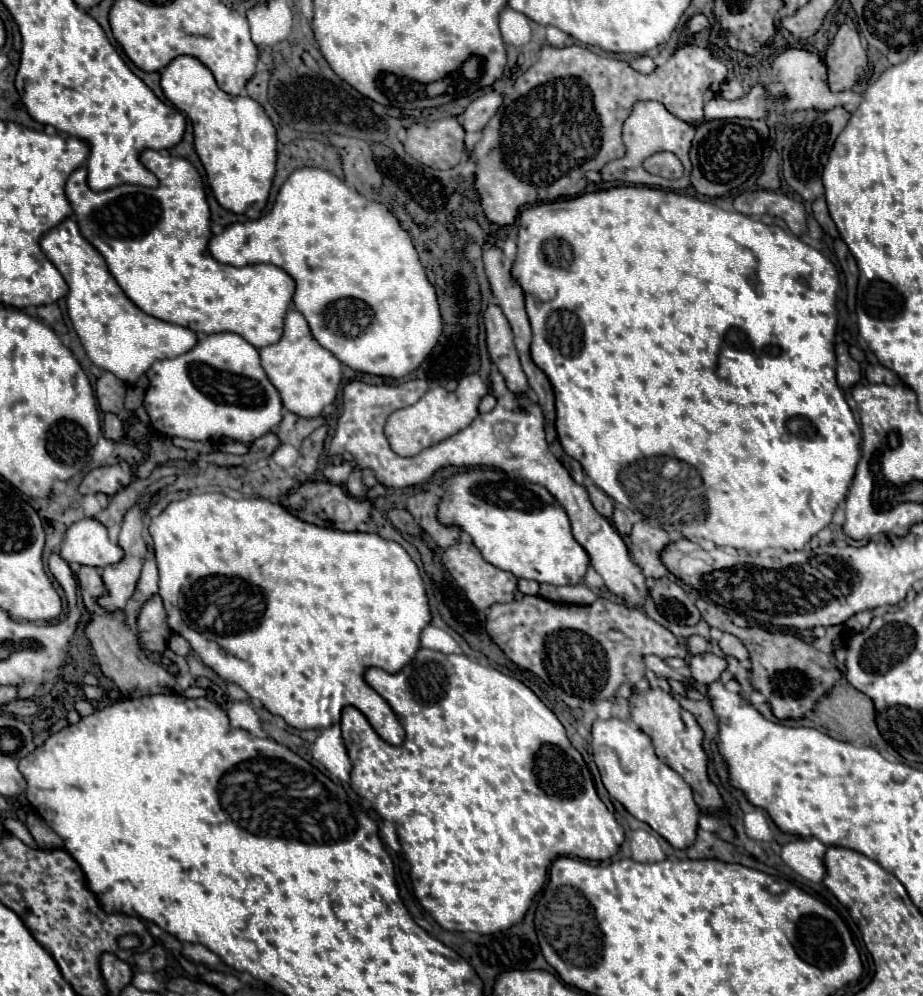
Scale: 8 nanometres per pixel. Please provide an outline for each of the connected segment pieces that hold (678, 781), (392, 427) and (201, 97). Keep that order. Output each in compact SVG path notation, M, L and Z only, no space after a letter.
M618 718L594 720L592 754L608 794L616 798L634 818L646 822L678 850L694 844L698 810L692 790L678 772L658 760L652 740L638 726Z
M478 374L464 376L454 392L448 392L442 386L428 390L416 404L412 404L408 408L400 408L390 414L390 418L386 422L386 436L388 436L392 450L400 456L416 456L424 448L438 444L438 442L450 438L452 434L464 430L480 414L478 404L482 400L482 396L486 396L488 392L490 392L488 384Z
M178 56L174 58L162 72L160 86L164 90L164 96L182 112L186 114L194 124L194 148L206 168L206 176L210 182L210 188L218 200L220 206L224 206L230 212L242 214L246 208L262 210L268 202L270 188L276 174L276 128L264 108L252 100L250 96L232 96L218 88L212 72L194 56Z

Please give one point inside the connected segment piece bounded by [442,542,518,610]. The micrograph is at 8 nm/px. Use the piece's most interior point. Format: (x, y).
(486, 584)

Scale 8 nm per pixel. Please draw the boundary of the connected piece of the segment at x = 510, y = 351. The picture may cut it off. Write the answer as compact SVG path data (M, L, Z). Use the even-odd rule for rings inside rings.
M492 304L484 314L484 324L486 324L486 336L488 336L488 352L492 356L492 362L504 376L506 386L516 396L526 394L530 386L528 386L528 380L520 366L512 328L510 328L506 316L502 314L502 310L498 306Z

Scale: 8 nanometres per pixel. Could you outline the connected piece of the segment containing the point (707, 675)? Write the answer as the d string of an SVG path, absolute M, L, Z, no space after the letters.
M704 652L704 654L694 654L690 658L688 666L690 666L690 674L696 680L696 684L708 686L708 684L716 682L720 678L720 674L726 670L726 660L716 654Z

